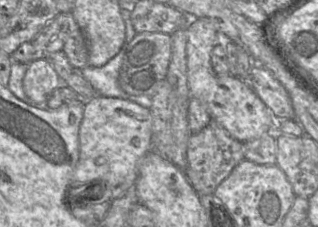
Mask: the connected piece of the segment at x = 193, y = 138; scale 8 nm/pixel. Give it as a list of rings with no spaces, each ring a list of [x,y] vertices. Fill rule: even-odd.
[[[215,120],[189,137],[185,176],[198,195],[211,195],[217,186],[244,160],[244,144],[231,137]]]

